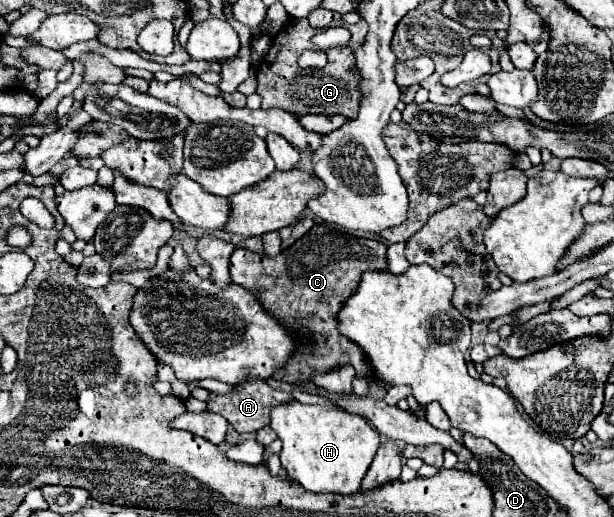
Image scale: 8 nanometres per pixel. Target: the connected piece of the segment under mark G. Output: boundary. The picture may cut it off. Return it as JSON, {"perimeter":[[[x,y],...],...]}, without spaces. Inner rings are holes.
{"perimeter":[[[289,19],[287,25],[279,31],[279,35],[273,37],[273,45],[263,57],[259,69],[257,69],[257,95],[261,97],[261,107],[263,109],[283,109],[291,113],[323,113],[323,115],[343,115],[347,119],[355,119],[359,111],[359,101],[361,101],[361,91],[359,91],[359,71],[355,67],[353,53],[357,47],[363,45],[365,33],[367,33],[367,23],[363,19],[355,25],[343,23],[345,29],[351,33],[351,41],[347,47],[337,47],[337,49],[327,49],[327,65],[323,69],[301,69],[297,59],[299,53],[305,49],[313,49],[311,37],[317,33],[309,25],[307,19]]]}

